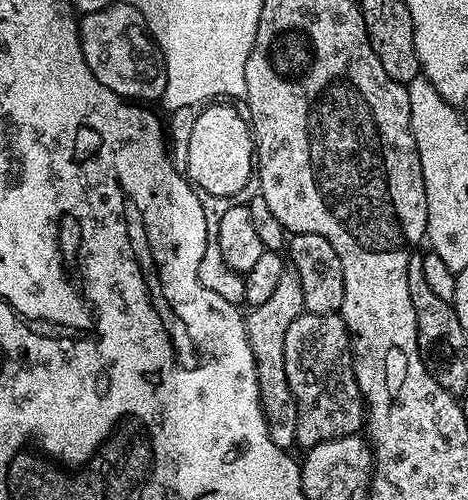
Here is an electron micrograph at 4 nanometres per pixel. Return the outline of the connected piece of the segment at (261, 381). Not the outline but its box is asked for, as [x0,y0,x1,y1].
[245,269,305,449]

